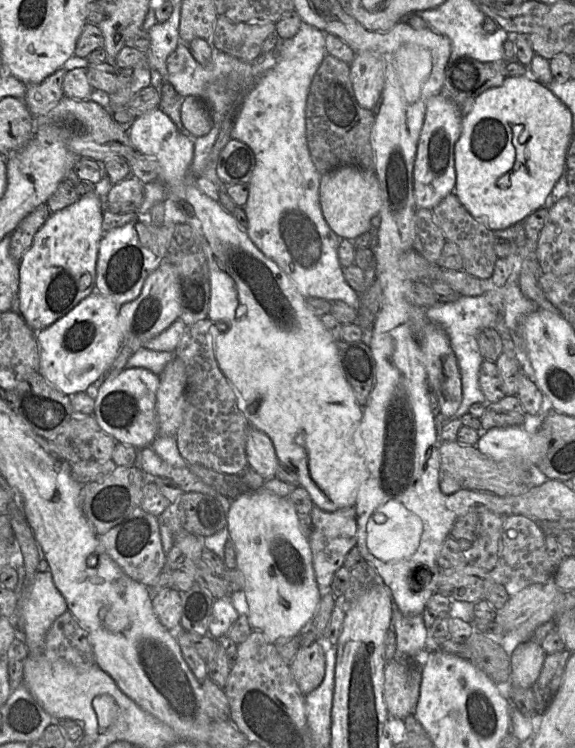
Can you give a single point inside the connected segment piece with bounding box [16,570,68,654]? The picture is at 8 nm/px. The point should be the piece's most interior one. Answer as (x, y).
(44, 603)

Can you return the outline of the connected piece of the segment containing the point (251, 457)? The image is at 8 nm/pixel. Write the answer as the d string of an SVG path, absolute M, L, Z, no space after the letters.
M249 427L246 454L249 467L261 475L265 481L275 477L279 461L273 442L266 433Z

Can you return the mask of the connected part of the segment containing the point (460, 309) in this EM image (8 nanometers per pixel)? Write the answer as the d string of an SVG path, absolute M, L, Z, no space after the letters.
M494 288L489 290L487 293L481 296L459 296L456 300L444 303L436 303L432 307L426 308L426 317L429 323L436 324L446 333L450 346L457 359L460 376L461 376L461 386L462 386L462 399L461 403L455 412L453 417L460 418L465 413L469 412L469 407L476 402L483 403L486 407L487 402L485 396L483 395L479 386L479 368L484 360L480 354L478 343L477 343L477 333L480 329L484 327L494 327L496 328L497 322L500 319L500 314L502 312L502 291L500 288Z

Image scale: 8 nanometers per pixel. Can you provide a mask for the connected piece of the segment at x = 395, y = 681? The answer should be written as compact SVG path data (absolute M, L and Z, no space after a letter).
M398 655L384 669L384 700L391 717L405 719L414 714L419 699L422 679L416 658Z

